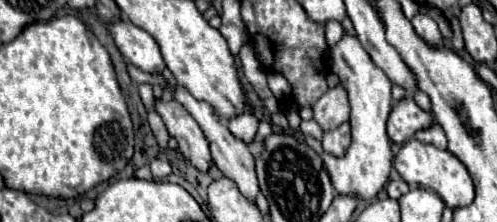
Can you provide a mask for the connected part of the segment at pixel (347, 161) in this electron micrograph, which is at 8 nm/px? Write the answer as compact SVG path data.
M343 36L341 42L333 48L331 58L333 58L331 70L339 78L343 78L343 84L349 94L353 142L343 156L323 154L323 162L337 194L351 196L357 200L373 200L377 192L385 186L391 172L393 152L391 152L391 140L387 136L387 118L393 108L393 98L391 98L393 82L385 76L381 68L373 64L373 60L363 50L359 40L353 36Z

